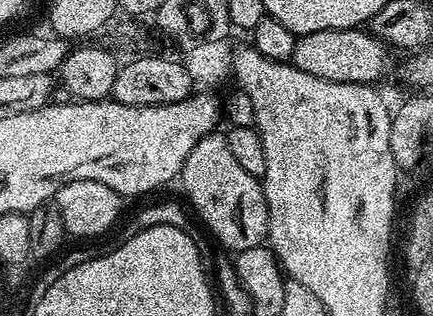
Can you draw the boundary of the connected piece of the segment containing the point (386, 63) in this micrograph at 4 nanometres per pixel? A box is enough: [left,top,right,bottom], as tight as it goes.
[292,29,390,84]

